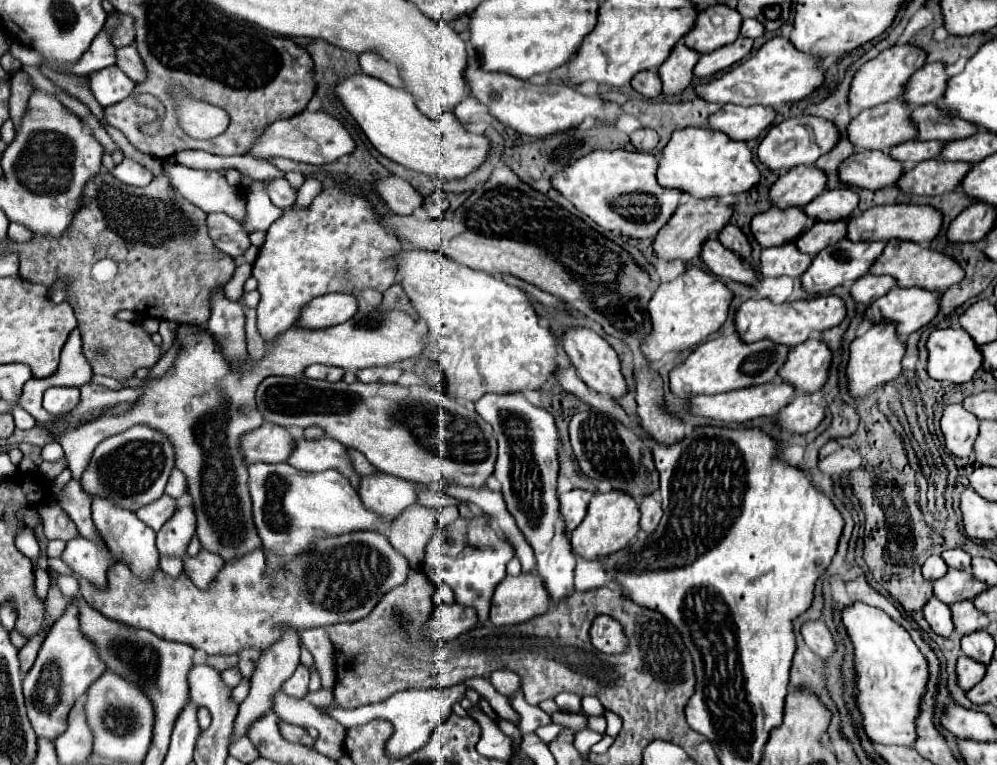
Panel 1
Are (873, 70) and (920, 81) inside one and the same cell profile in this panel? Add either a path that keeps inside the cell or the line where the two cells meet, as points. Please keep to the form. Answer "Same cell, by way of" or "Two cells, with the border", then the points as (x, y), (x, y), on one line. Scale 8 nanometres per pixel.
Two cells, with the border (900, 99), (900, 93), (903, 92), (903, 84), (906, 84), (906, 81), (916, 71), (918, 71), (919, 68), (922, 68), (926, 63)

